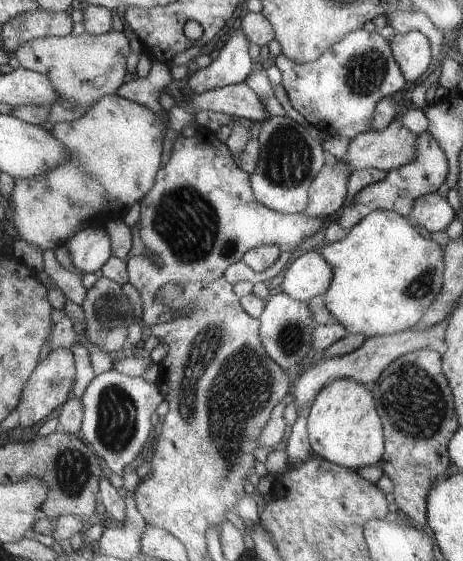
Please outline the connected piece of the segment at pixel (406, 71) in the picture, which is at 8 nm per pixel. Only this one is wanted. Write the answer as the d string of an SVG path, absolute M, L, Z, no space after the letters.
M408 31L404 35L398 33L390 39L390 47L406 81L414 83L420 75L426 73L430 65L430 49L428 39L422 33L418 31Z

